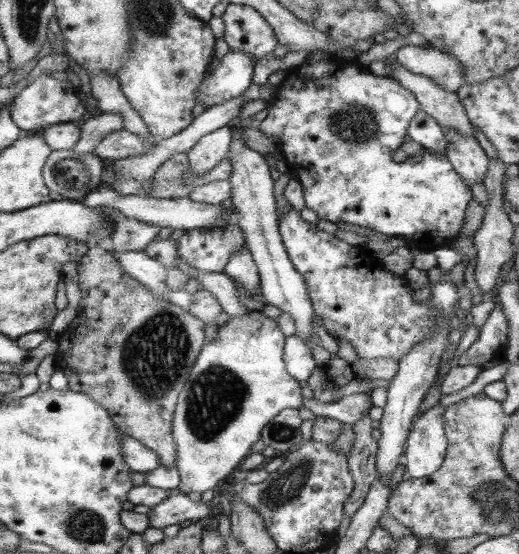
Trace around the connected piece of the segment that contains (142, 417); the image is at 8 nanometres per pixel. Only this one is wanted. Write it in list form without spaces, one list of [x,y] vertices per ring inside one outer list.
[[[104,244],[91,245],[84,254],[84,257],[76,262],[76,264],[78,273],[76,277],[78,278],[80,291],[82,291],[82,313],[78,314],[71,324],[63,332],[59,333],[56,339],[59,343],[58,351],[53,356],[56,363],[56,370],[62,370],[66,375],[69,384],[68,389],[73,390],[75,393],[84,393],[87,397],[94,399],[103,409],[106,409],[107,412],[110,413],[110,416],[112,416],[112,422],[119,431],[122,431],[126,436],[136,439],[145,447],[156,452],[156,454],[158,454],[158,460],[160,460],[160,465],[176,465],[178,449],[176,449],[172,436],[172,421],[179,394],[183,391],[184,383],[186,383],[186,379],[188,379],[188,373],[192,370],[194,362],[196,362],[196,359],[200,355],[200,350],[202,350],[202,346],[204,346],[204,339],[206,339],[206,335],[204,334],[205,323],[197,317],[194,317],[188,310],[170,302],[167,297],[152,294],[152,292],[148,290],[148,287],[142,285],[136,278],[133,278],[124,271],[124,267],[118,263],[118,259],[116,259]]]

